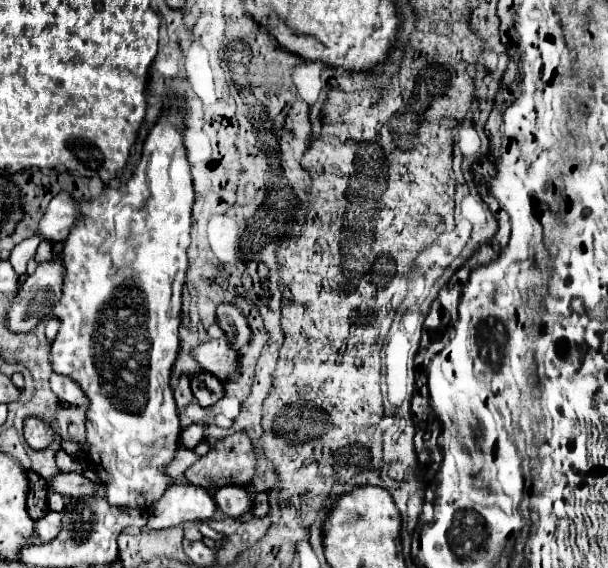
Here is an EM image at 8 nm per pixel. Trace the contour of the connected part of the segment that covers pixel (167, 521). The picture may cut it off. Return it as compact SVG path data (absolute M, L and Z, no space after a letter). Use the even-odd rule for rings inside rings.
M177 483L155 503L149 529L167 529L187 521L207 521L217 513L215 499L203 487ZM159 505L159 507L157 507Z

